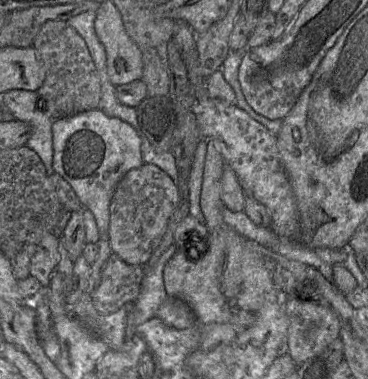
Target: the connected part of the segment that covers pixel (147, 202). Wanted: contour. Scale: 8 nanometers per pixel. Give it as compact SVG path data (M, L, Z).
M144 163L124 174L109 204L109 244L112 253L130 265L144 266L160 244L179 203L179 189L158 166Z

